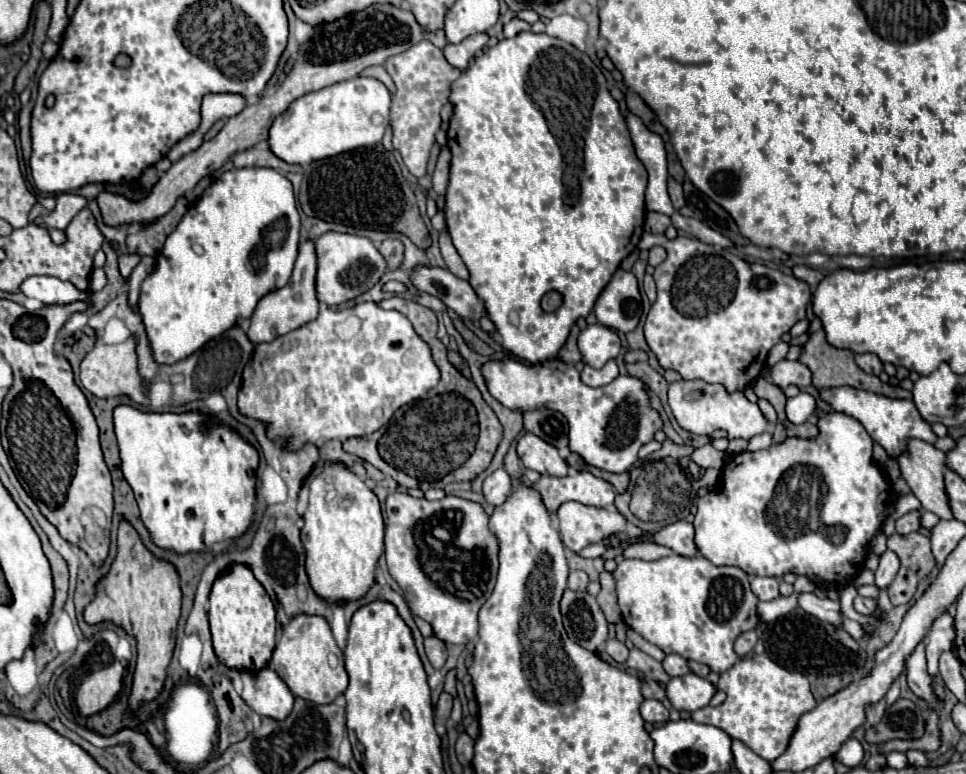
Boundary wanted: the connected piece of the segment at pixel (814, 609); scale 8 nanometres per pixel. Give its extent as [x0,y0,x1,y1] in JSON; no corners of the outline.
[799,594,845,626]

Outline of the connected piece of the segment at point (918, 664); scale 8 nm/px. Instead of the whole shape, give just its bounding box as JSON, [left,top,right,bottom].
[905,640,941,710]

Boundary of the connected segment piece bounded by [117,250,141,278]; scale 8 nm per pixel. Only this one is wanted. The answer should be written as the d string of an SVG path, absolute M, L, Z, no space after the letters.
M117 250L117 254L119 254L119 270L121 270L121 276L123 278L129 278L131 270L139 264L141 258L137 254L127 254L123 250Z

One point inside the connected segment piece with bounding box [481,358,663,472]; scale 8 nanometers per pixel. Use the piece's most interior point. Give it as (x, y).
(607, 425)

